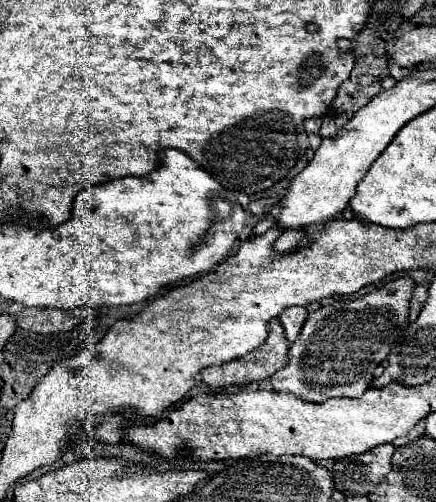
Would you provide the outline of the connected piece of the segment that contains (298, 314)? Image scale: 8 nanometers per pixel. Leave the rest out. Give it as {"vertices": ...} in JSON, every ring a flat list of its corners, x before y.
{"vertices":[[289,307,281,313,279,321,285,329,285,335,287,335,289,343,293,343,297,339,297,335,301,333,301,327,303,327,305,319,307,319,307,309,305,307]]}

